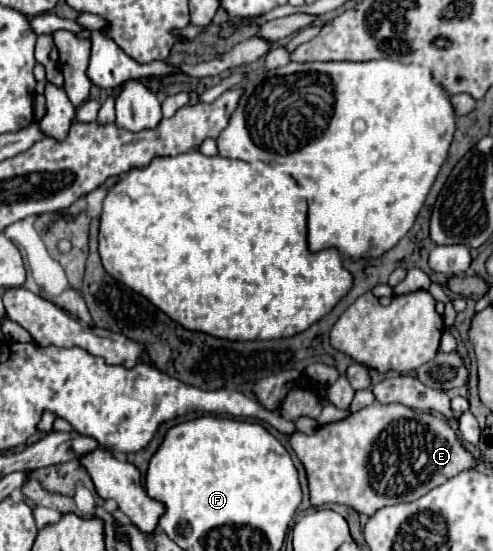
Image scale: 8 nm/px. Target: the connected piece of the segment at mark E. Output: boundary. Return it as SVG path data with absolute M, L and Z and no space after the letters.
M374 402L368 408L362 408L360 412L354 412L340 422L316 428L312 434L294 432L292 436L288 436L288 442L306 468L312 506L338 502L366 516L372 516L372 512L384 506L392 506L398 502L414 502L432 488L456 476L458 472L476 468L476 458L462 446L460 438L446 420L432 416L430 412L412 410L402 404Z

